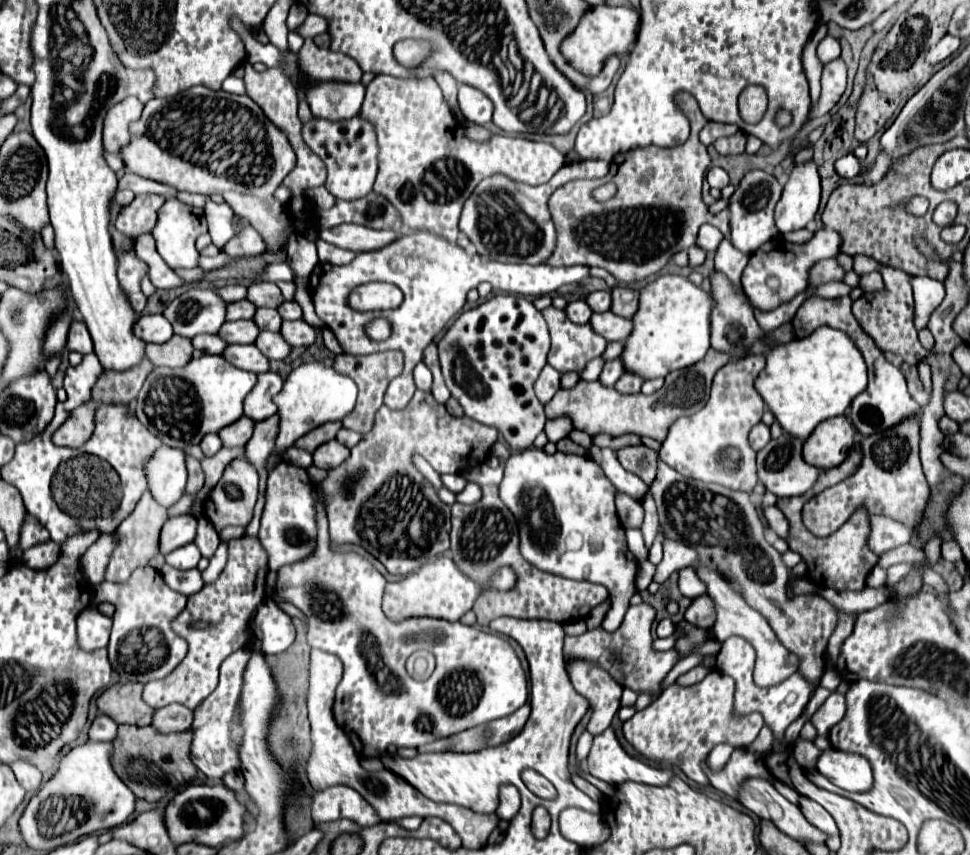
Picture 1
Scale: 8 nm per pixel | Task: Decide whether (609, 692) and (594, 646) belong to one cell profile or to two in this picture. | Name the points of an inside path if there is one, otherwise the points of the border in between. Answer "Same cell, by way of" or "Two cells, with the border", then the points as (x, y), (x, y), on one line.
Two cells, with the border (570, 654), (589, 660), (597, 660), (624, 688)

